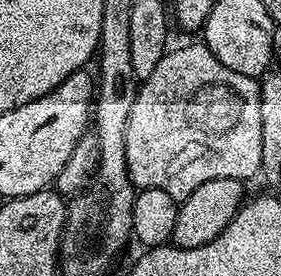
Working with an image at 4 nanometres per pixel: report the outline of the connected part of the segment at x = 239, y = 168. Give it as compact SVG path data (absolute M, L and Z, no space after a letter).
M197 43L174 49L165 52L158 67L154 67L137 88L124 134L128 178L132 184L137 190L166 191L166 195L179 203L202 187L202 183L210 183L210 179L247 182L248 177L261 172L262 103L260 81L255 77L238 75L238 71L230 71L230 67L222 67L207 45Z

